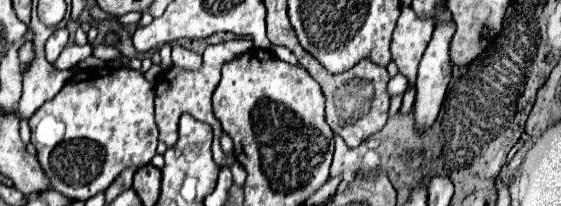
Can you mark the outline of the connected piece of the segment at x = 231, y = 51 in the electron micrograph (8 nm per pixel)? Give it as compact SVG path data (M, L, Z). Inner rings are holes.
M235 38L235 40L219 42L219 44L213 44L213 46L207 46L207 50L203 52L203 66L199 70L189 72L189 70L173 66L171 70L161 72L161 76L157 80L157 86L155 86L155 92L157 92L157 98L155 98L155 120L157 120L157 126L159 126L159 140L161 142L165 142L167 146L171 146L177 140L177 122L179 122L179 116L183 112L189 112L197 120L207 122L207 124L213 126L213 134L215 134L213 136L213 158L217 160L217 164L219 166L225 166L225 164L231 166L233 164L233 158L225 156L223 150L221 150L221 144L219 144L219 140L223 136L223 126L221 126L221 122L213 114L211 94L217 88L217 80L221 80L221 68L223 68L223 64L235 60L237 56L245 54L251 48L253 48L251 40L239 40L239 38Z

